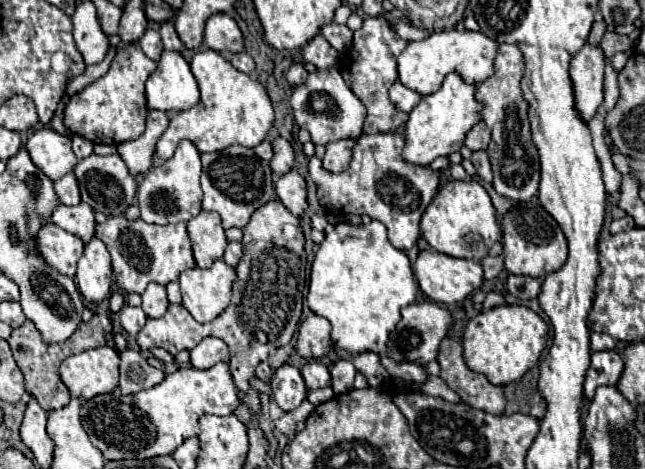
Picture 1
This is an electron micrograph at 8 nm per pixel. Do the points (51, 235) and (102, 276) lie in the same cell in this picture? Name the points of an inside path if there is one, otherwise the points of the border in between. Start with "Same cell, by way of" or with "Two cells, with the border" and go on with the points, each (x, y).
Two cells, with the border (74, 278), (78, 269), (79, 259), (83, 256), (84, 253), (84, 244)

